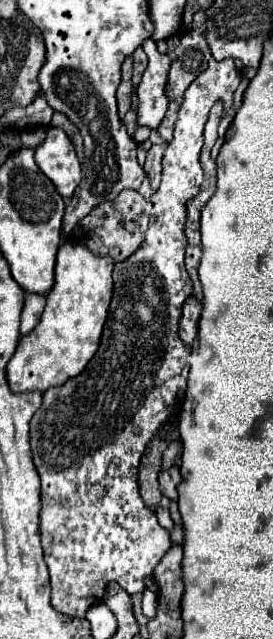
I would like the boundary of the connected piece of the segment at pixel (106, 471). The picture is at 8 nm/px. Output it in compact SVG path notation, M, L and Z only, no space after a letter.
M210 59L208 69L202 71L186 89L184 103L180 107L180 117L174 129L174 139L168 143L168 149L162 159L164 169L160 187L146 203L146 209L150 209L150 227L146 231L144 243L128 259L114 265L114 295L108 311L108 321L102 333L104 341L78 377L68 379L62 387L54 387L44 393L42 407L30 421L30 445L34 465L42 481L40 531L44 559L50 569L52 607L70 617L82 619L86 615L86 609L90 609L90 605L102 599L106 585L112 581L120 583L120 587L130 595L140 593L144 589L144 579L152 575L154 567L172 547L170 533L158 525L154 511L150 511L140 499L138 465L148 441L156 437L160 427L172 417L182 385L180 359L186 353L186 345L178 339L178 323L182 315L182 305L192 295L190 275L184 267L184 221L186 203L198 193L204 177L198 161L204 123L210 113L210 107L218 99L226 105L226 109L232 105L232 95L238 83L240 73L234 67L234 59Z

